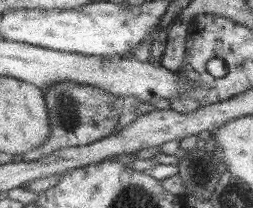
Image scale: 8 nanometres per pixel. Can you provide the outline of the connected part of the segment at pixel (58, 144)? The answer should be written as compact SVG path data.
M61 81L54 82L47 88L45 98L47 101L46 107L50 109L50 124L53 125L53 130L50 131L50 135L49 138L46 139L46 143L23 154L23 161L33 162L53 154L54 151L67 147L84 146L101 139L106 139L114 134L116 132L116 127L120 125L121 115L118 113L118 108L120 106L119 102L122 101L122 96L113 94L108 90L78 82Z

